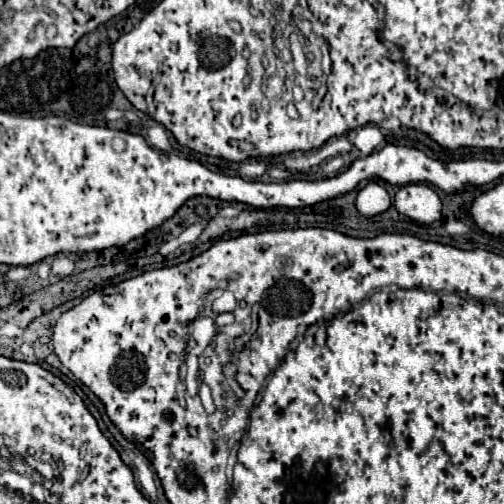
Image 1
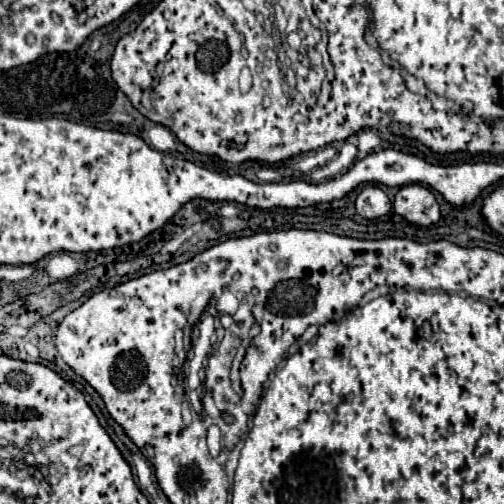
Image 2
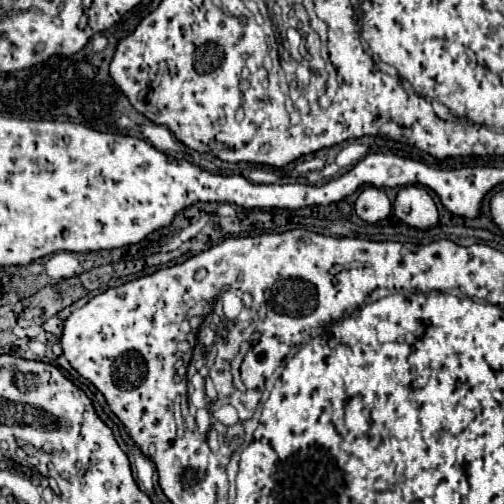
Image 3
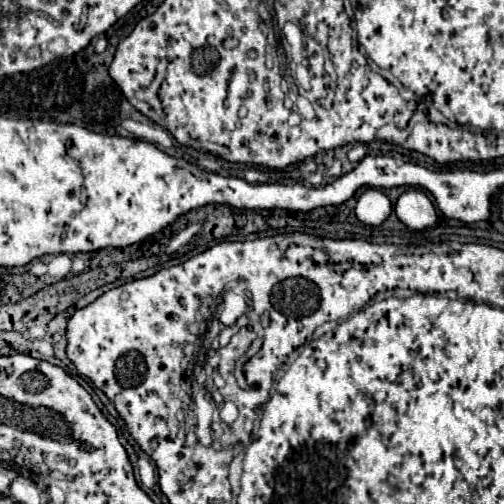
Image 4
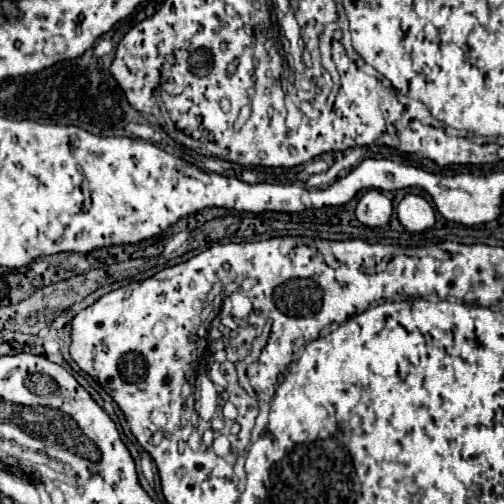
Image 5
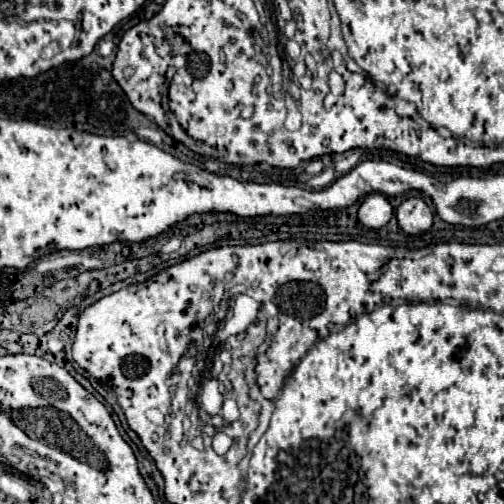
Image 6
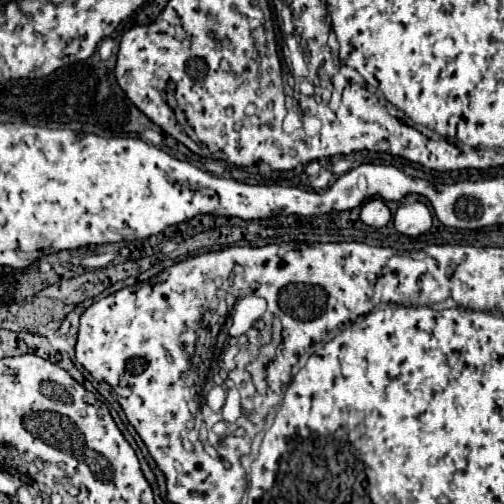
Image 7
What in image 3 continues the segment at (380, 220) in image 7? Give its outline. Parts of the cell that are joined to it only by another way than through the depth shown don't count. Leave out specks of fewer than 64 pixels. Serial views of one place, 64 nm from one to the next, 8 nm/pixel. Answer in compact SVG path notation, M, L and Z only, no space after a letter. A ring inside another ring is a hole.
M368 186L360 192L356 204L354 204L356 214L366 220L366 222L378 222L382 218L386 218L392 210L392 204L388 200L388 196L374 186Z

